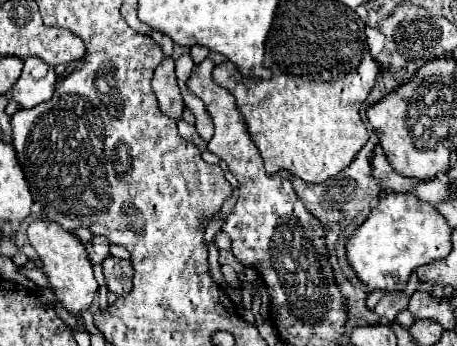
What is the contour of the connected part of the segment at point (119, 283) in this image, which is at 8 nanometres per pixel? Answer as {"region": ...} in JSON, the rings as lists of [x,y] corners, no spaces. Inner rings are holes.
{"region":[[[109,256],[103,262],[103,274],[109,292],[117,296],[127,296],[131,292],[131,278],[133,278],[133,268],[129,260],[119,260]]]}

